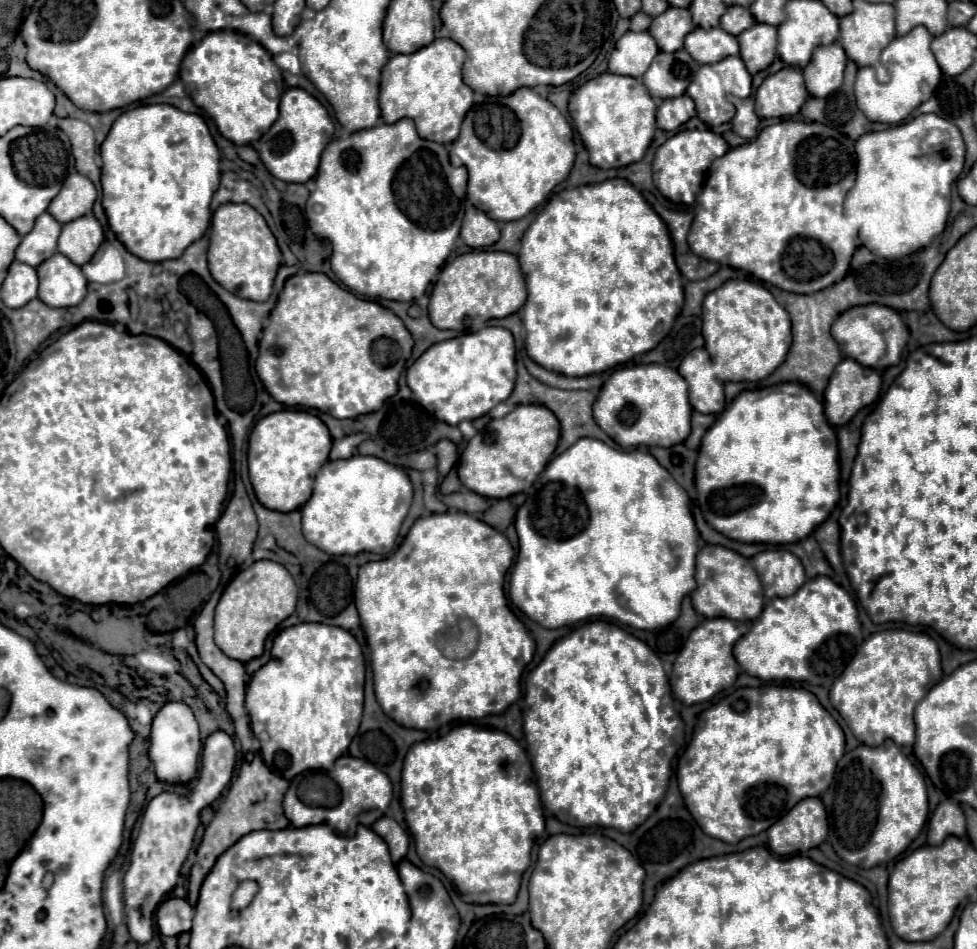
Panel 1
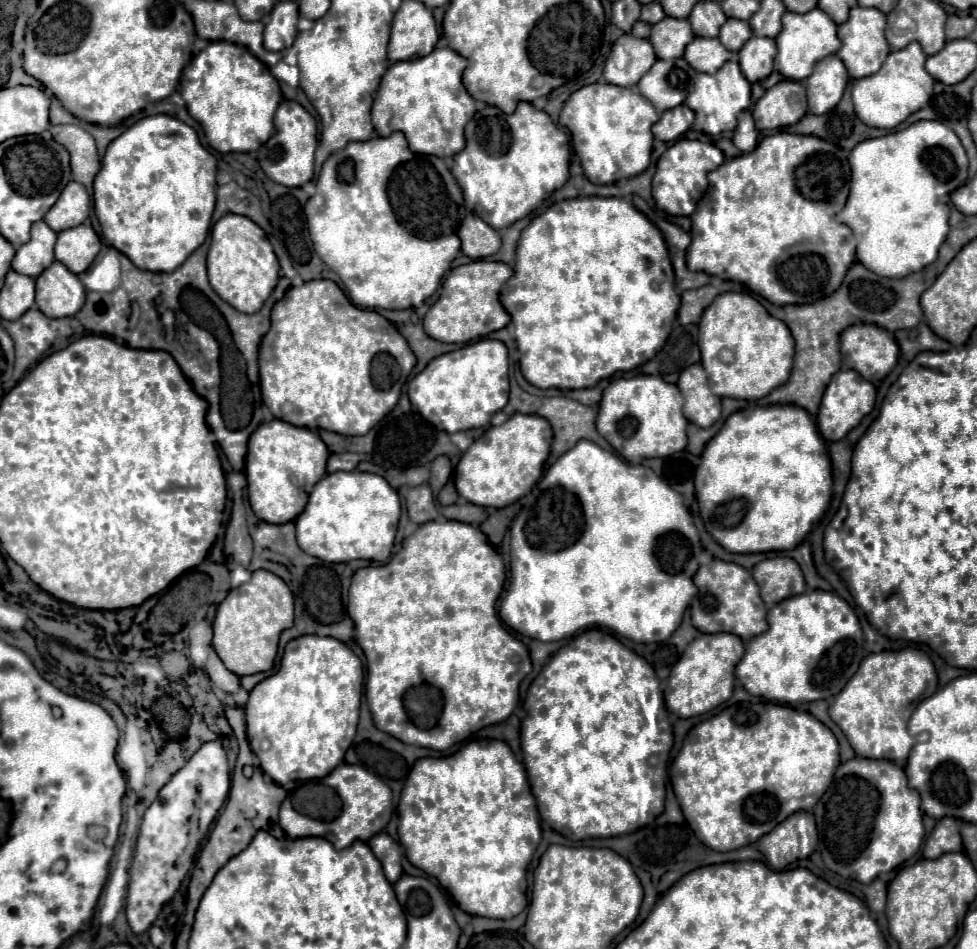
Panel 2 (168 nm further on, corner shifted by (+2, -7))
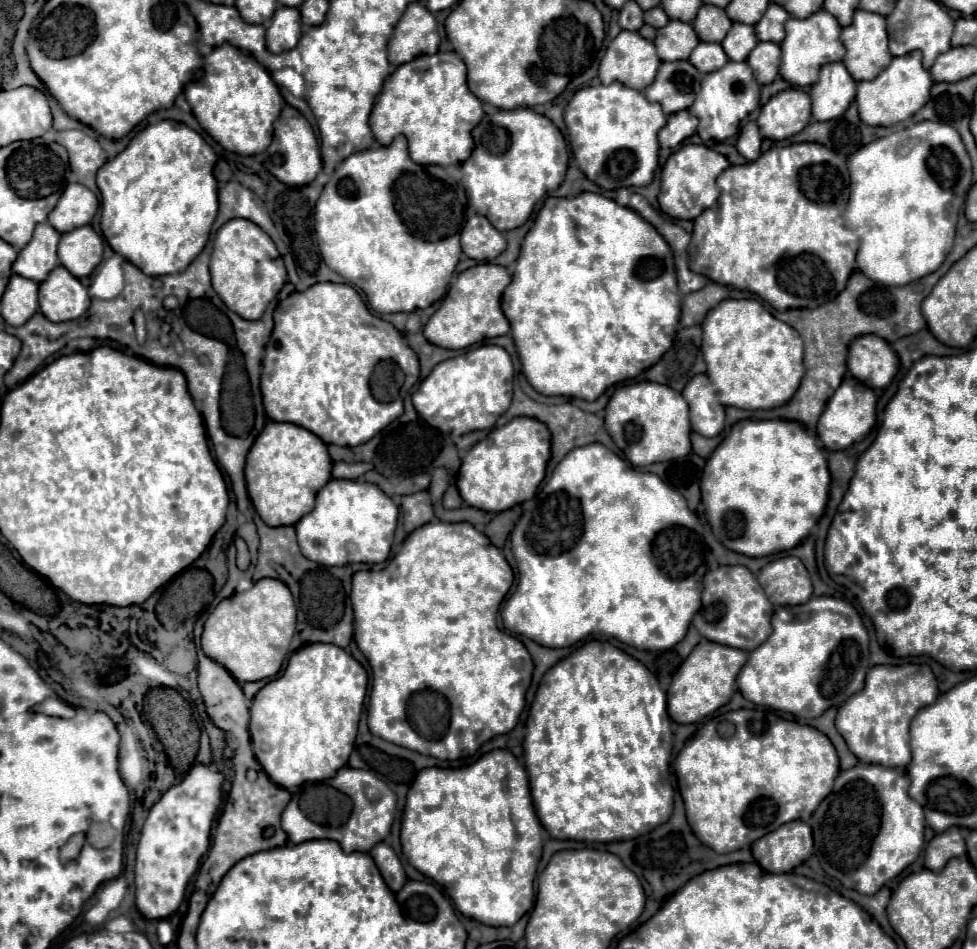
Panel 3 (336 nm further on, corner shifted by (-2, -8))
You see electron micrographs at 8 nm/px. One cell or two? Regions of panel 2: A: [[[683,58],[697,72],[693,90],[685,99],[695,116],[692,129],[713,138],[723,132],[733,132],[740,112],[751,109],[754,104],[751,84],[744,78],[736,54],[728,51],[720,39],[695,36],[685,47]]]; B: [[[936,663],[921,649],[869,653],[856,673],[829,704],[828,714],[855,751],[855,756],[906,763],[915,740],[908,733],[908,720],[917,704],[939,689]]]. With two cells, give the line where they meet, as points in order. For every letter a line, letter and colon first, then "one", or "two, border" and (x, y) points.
A: two, border (735, 54), (711, 73), (697, 72)
B: one

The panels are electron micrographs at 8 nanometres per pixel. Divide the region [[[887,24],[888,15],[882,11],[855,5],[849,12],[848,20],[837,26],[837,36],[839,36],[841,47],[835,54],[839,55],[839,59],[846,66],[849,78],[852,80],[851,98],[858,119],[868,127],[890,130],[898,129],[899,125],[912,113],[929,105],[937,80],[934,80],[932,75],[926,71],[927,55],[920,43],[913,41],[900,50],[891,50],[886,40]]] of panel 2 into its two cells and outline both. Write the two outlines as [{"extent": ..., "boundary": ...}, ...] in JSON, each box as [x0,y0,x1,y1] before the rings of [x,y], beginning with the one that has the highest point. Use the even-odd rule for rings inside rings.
[{"extent":[836,5,891,80],"boundary":[[[855,5],[849,12],[849,18],[845,23],[837,26],[841,47],[836,55],[844,63],[850,80],[861,79],[877,73],[886,56],[891,53],[890,45],[886,40],[888,15],[872,7]]]},{"extent":[851,41,937,129],"boundary":[[[913,41],[900,50],[891,50],[877,73],[852,80],[851,98],[858,119],[868,127],[898,129],[912,113],[929,105],[937,80],[926,71],[926,59],[920,43]]]}]

